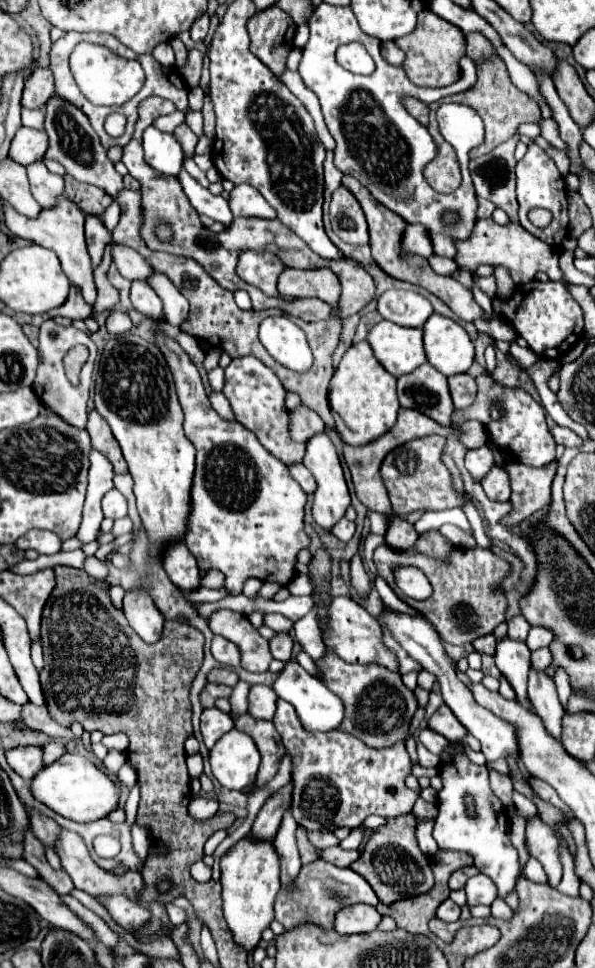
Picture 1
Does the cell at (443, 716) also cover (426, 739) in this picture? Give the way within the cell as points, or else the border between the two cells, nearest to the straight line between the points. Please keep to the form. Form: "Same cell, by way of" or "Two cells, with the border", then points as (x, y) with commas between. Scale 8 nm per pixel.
Two cells, with the border (427, 728), (431, 729), (432, 731), (436, 731), (436, 733), (439, 733), (440, 735), (443, 735), (446, 739), (448, 739), (449, 742)

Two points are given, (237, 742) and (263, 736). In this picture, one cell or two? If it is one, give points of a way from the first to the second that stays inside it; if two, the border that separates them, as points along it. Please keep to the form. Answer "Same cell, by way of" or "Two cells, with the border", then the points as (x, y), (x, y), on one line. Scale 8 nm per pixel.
Two cells, with the border (235, 728), (247, 733), (254, 740), (260, 752), (261, 763), (255, 787)

